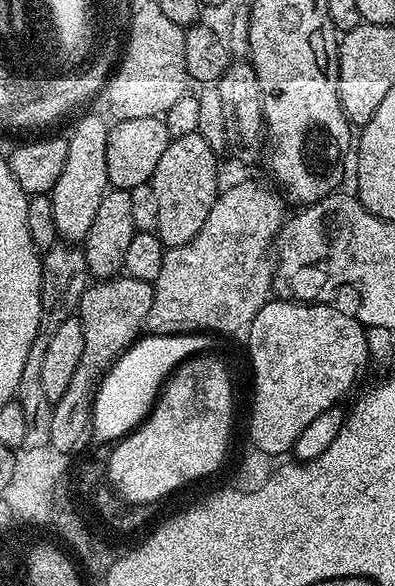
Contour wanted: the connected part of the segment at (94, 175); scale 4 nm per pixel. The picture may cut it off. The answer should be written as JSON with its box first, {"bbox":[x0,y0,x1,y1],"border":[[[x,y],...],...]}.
{"bbox":[49,116,109,241],"border":[[[83,116],[75,124],[75,133],[66,137],[69,154],[65,154],[65,167],[61,170],[61,178],[57,178],[57,186],[53,186],[49,194],[60,241],[86,240],[89,226],[93,226],[93,218],[97,218],[97,206],[101,206],[101,198],[109,191],[105,166],[108,131],[108,121],[103,121],[99,116]]]}

